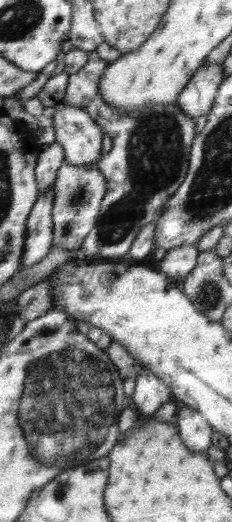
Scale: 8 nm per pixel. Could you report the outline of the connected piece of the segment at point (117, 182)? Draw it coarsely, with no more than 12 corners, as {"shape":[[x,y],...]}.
{"shape":[[88,52],[62,102],[116,131],[106,195],[77,252],[115,261],[187,174],[196,119],[178,103],[122,114]]}

